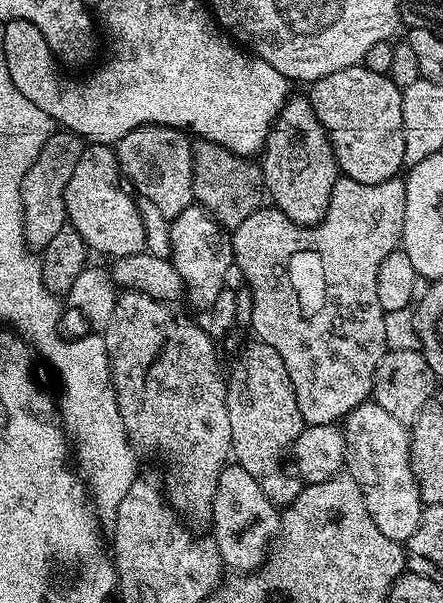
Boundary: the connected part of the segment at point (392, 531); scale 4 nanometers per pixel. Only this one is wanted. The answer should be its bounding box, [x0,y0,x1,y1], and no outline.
[342,399,424,543]

